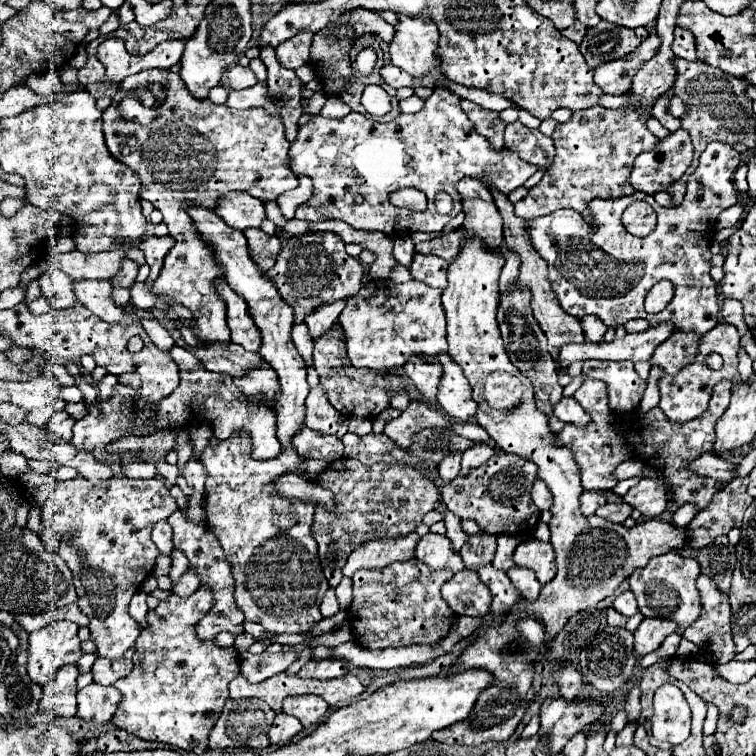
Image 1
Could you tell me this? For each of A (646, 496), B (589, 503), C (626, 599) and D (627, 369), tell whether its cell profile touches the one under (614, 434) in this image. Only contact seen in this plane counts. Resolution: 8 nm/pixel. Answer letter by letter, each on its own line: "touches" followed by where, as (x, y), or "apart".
A: touches (667, 495)
B: touches (594, 489)
C: apart
D: touches (608, 395)

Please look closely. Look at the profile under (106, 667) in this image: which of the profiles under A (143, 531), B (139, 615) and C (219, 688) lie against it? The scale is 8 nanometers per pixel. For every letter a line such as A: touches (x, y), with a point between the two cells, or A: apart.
A: touches (111, 658)
B: apart
C: touches (127, 674)

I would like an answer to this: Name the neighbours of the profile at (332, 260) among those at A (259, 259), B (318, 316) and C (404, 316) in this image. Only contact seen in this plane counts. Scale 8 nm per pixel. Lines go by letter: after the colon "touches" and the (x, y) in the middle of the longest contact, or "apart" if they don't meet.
A: touches (277, 256)
B: touches (323, 303)
C: touches (355, 294)

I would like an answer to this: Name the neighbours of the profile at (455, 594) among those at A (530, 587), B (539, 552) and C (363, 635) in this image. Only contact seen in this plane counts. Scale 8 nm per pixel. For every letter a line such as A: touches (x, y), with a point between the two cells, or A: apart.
A: apart
B: apart
C: touches (444, 599)

